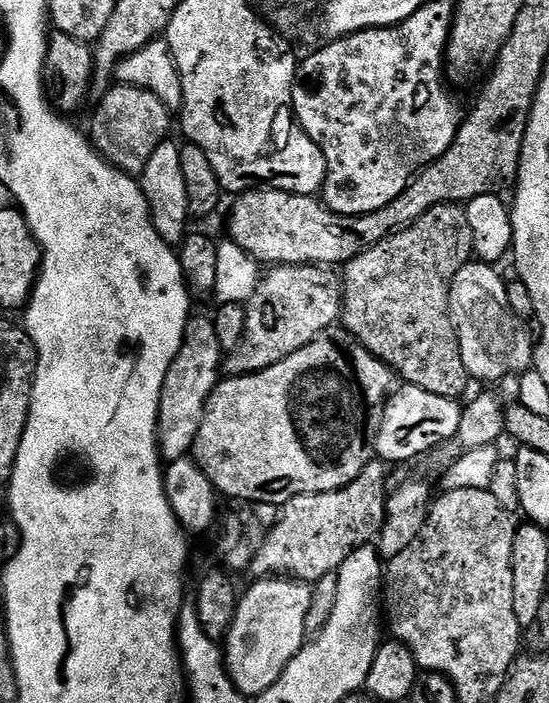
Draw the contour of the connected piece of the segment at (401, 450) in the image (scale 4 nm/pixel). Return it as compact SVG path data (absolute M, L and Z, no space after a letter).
M413 384L397 387L384 403L382 426L376 435L376 456L389 465L395 466L395 464L404 464L407 460L416 460L439 444L447 445L458 434L463 413L464 409L459 399L442 398L442 394L430 394L430 390L422 390Z

